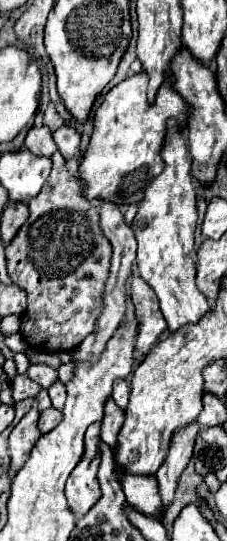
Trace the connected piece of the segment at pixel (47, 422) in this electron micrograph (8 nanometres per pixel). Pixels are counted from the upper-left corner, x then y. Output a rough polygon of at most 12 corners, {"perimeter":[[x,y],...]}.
{"perimeter":[[58,409],[40,413],[40,433],[52,431],[60,421],[62,413]]}

